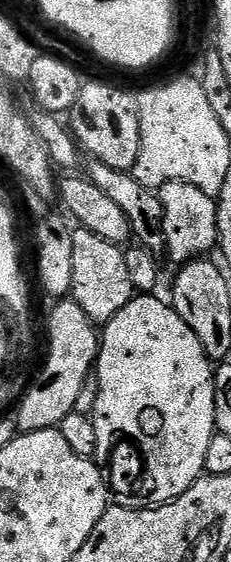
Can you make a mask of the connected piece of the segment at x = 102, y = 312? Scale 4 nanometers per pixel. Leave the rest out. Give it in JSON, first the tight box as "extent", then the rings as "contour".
{"extent":[70,227,137,326],"contour":[[[76,227],[71,233],[73,238],[73,286],[70,299],[85,310],[91,323],[96,326],[108,324],[117,314],[117,310],[135,299],[137,293],[133,282],[129,280],[129,271],[126,265],[126,254],[120,245],[105,242],[97,234],[89,230]]]}

